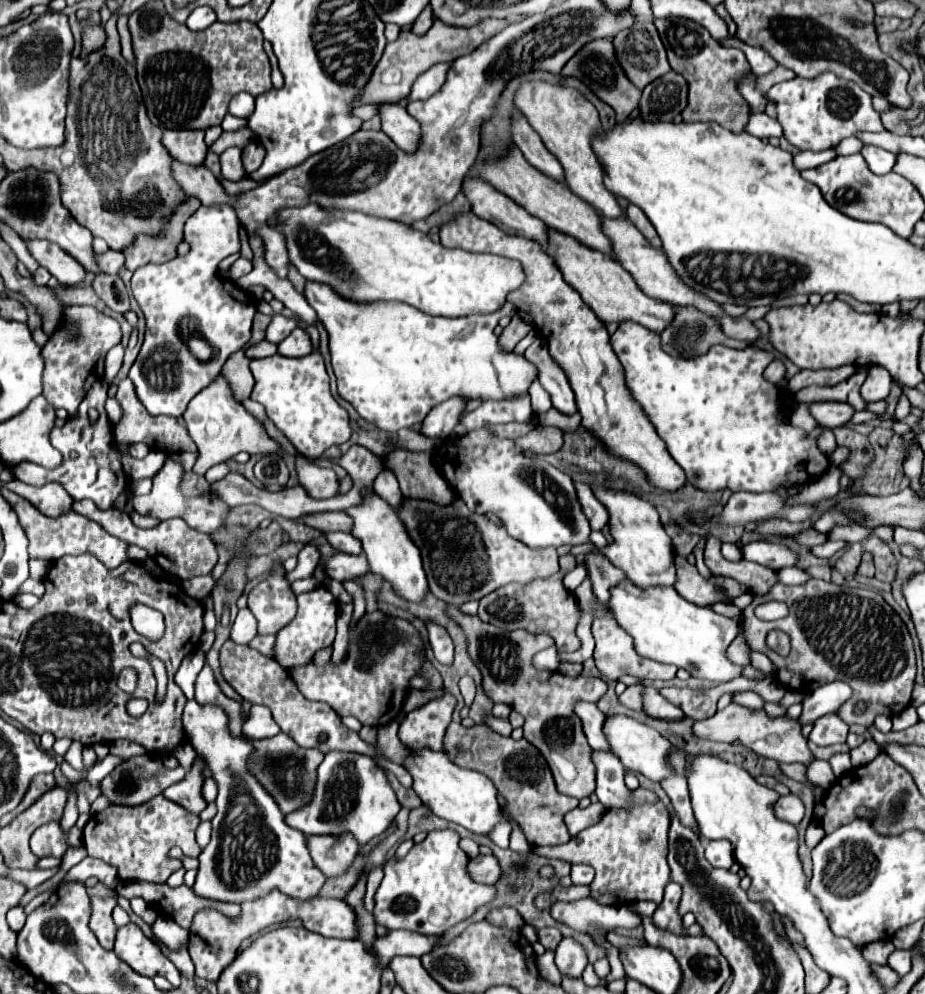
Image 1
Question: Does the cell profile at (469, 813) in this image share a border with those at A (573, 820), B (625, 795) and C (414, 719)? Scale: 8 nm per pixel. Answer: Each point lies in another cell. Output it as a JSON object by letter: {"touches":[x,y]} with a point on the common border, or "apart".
{"A":"apart","B":"apart","C":{"touches":[427,748]}}

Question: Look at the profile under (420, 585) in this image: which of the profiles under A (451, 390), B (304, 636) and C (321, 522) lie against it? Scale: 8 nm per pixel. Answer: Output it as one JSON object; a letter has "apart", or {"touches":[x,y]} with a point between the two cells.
{"A":"apart","B":"apart","C":{"touches":[351,519]}}

